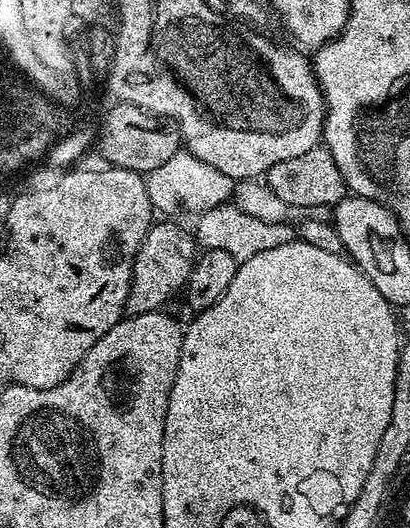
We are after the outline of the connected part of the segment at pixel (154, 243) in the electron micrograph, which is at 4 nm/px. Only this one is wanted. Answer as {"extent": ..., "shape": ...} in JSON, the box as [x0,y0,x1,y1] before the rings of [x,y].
{"extent":[127,223,198,316],"shape":[[[153,223],[152,229],[142,238],[142,246],[132,267],[132,285],[128,291],[127,315],[137,316],[158,312],[172,295],[179,293],[188,281],[198,257],[198,245],[193,233],[176,224]]]}

